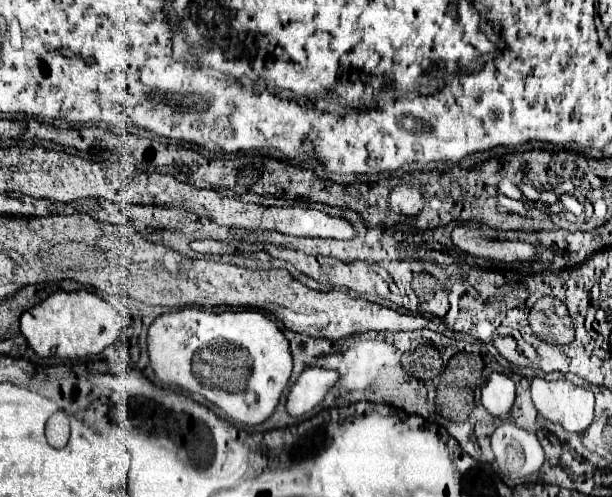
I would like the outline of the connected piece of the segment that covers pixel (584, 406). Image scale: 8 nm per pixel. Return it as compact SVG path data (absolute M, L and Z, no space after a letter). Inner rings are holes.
M534 378L530 392L538 414L552 424L560 424L568 432L584 432L594 420L594 394L588 388L580 388L568 380L548 382L544 378Z

